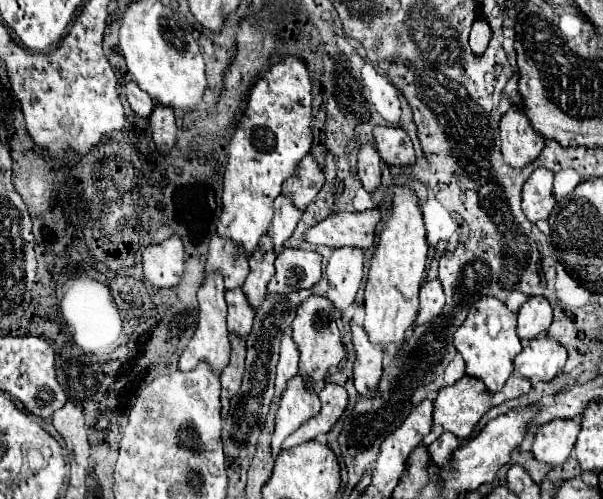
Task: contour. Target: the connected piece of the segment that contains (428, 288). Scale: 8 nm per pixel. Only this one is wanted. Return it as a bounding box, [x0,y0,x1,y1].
[414,280,444,324]

